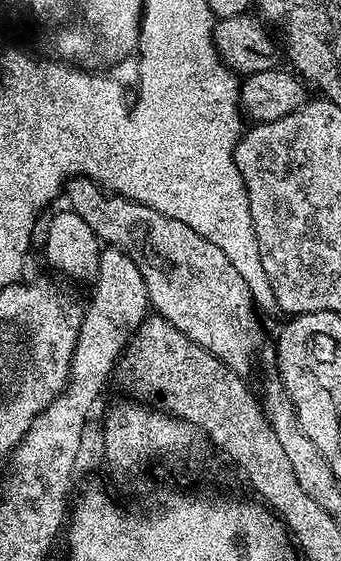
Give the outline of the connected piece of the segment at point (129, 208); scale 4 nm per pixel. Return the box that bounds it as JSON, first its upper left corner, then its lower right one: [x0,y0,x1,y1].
[64,176,262,374]

